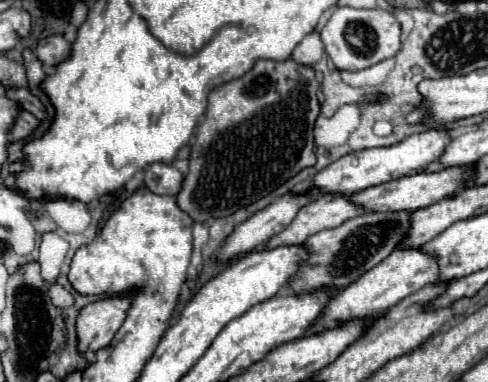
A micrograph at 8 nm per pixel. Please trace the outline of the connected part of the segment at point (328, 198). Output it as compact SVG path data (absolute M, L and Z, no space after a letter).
M324 194L318 200L306 204L300 208L296 218L276 236L272 236L266 242L266 250L278 248L278 246L292 246L302 244L308 236L326 230L336 228L342 222L364 214L366 210L362 206L356 206L350 202L348 196L336 196L336 194Z

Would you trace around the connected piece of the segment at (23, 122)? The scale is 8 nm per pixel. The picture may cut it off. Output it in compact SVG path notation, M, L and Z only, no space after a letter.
M20 110L16 120L14 120L14 124L12 124L12 130L10 130L12 132L12 140L22 140L22 138L30 136L36 126L38 126L38 118L32 116L26 110Z

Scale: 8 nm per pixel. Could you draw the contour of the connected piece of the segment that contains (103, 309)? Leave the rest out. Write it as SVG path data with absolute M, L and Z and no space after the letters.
M108 296L104 300L84 306L76 320L78 352L98 352L100 348L108 346L118 328L122 326L128 306L128 296Z

